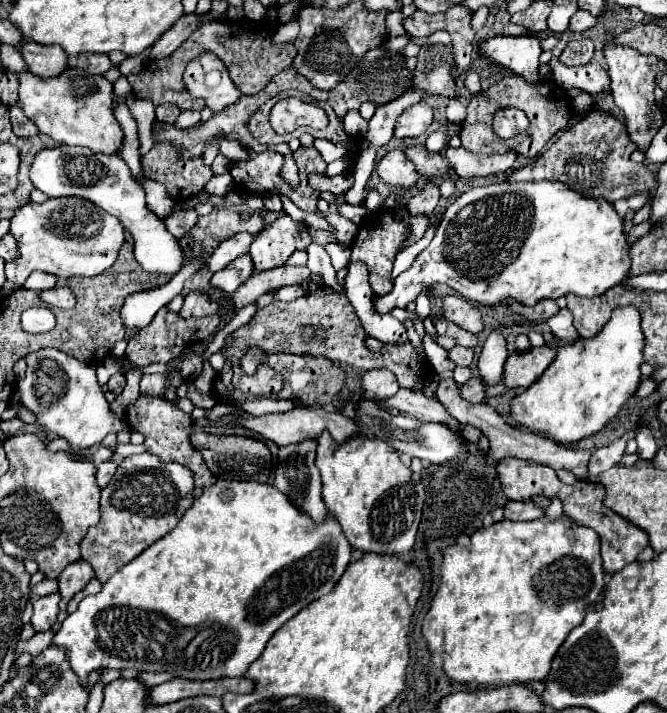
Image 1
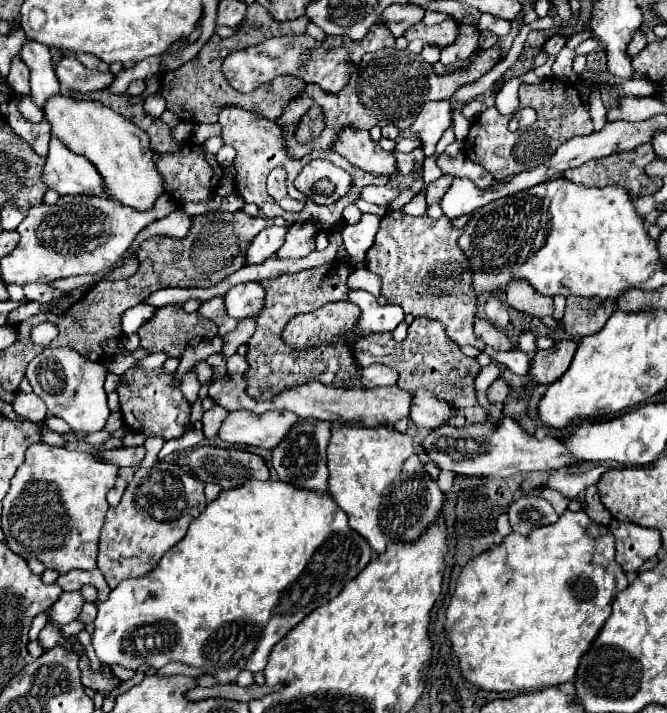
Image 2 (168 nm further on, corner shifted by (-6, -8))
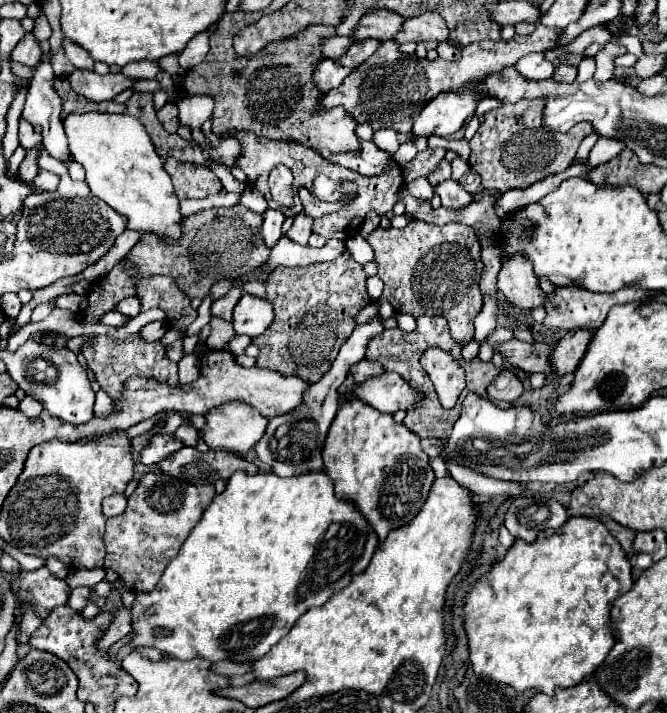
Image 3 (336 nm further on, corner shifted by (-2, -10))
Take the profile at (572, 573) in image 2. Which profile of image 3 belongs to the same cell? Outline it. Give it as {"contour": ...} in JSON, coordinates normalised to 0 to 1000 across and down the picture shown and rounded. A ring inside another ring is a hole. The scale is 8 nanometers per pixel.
{"contour":[[[856,724],[841,741],[820,743],[802,760],[772,757],[757,783],[727,802],[709,827],[694,839],[697,889],[709,942],[748,959],[769,962],[775,971],[805,965],[829,973],[832,965],[853,965],[886,945],[919,906],[913,856],[919,842],[949,822],[946,791],[925,757],[907,743],[904,732],[880,724]]]}

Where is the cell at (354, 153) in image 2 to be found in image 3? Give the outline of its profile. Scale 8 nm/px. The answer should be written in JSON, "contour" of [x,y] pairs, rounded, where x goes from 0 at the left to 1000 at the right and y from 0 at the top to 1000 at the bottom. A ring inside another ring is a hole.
{"contour":[[[337,20],[328,31],[322,45],[316,48],[316,70],[310,76],[310,81],[286,95],[274,115],[271,123],[277,126],[277,132],[307,132],[316,135],[322,140],[322,154],[316,163],[316,177],[319,185],[334,191],[343,182],[373,182],[379,188],[391,188],[397,194],[409,194],[409,196],[433,196],[433,199],[445,199],[457,208],[466,210],[496,210],[499,216],[508,213],[538,213],[541,210],[541,196],[535,191],[535,171],[526,160],[517,157],[517,151],[499,151],[499,154],[472,154],[475,149],[475,137],[481,135],[481,129],[469,121],[466,104],[469,104],[469,87],[475,87],[475,81],[481,81],[481,53],[487,50],[502,50],[502,39],[499,36],[460,36],[457,42],[451,42],[448,48],[427,53],[427,56],[415,56],[400,62],[400,67],[388,70],[385,76],[373,76],[373,79],[358,79],[349,70],[349,56],[352,45],[346,45],[346,20]],[[349,101],[364,101],[361,109],[352,109]]]}

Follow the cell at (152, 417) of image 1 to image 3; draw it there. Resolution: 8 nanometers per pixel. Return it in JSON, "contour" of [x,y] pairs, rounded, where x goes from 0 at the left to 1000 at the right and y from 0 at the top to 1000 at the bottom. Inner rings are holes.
{"contour":[[[205,468],[187,477],[187,485],[178,485],[178,480],[160,477],[157,471],[148,471],[142,480],[136,480],[139,491],[124,491],[121,496],[127,499],[136,522],[142,525],[151,547],[157,547],[163,553],[166,561],[178,561],[187,544],[187,536],[193,530],[235,530],[238,539],[250,539],[250,541],[265,541],[265,511],[250,505],[247,499],[247,488],[241,485],[241,480],[229,480],[229,482],[217,482]]]}

